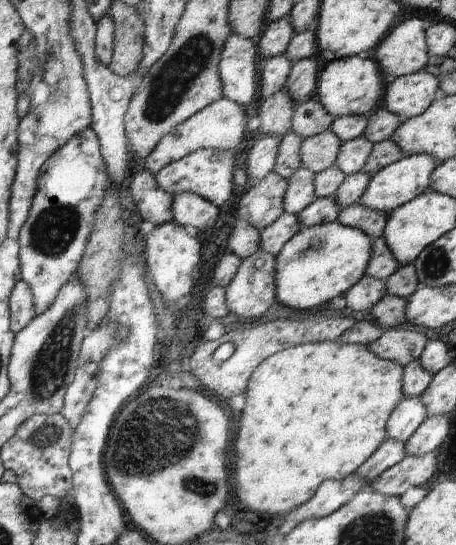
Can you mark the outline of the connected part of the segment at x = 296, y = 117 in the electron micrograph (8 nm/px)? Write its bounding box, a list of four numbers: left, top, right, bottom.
[291,97,335,139]

